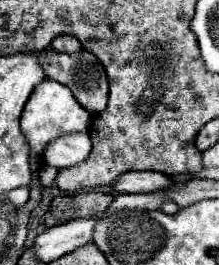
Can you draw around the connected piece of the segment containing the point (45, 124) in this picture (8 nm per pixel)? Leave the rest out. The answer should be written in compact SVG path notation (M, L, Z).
M46 79L40 83L40 87L34 89L32 97L28 99L24 111L22 111L22 133L30 145L30 165L32 167L40 167L42 163L42 153L48 147L48 143L52 143L54 139L58 139L60 135L68 135L68 133L88 133L90 129L90 119L92 115L74 99L72 91L68 87L64 87L58 81Z

